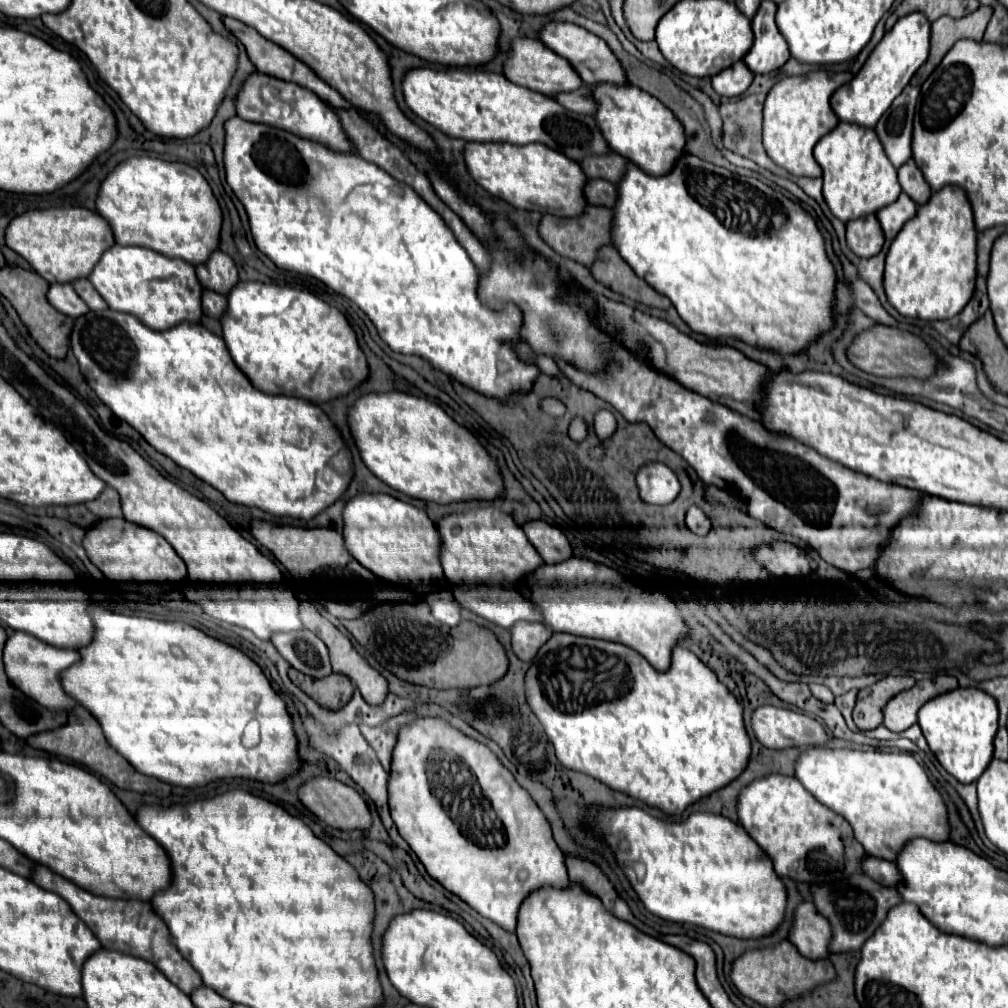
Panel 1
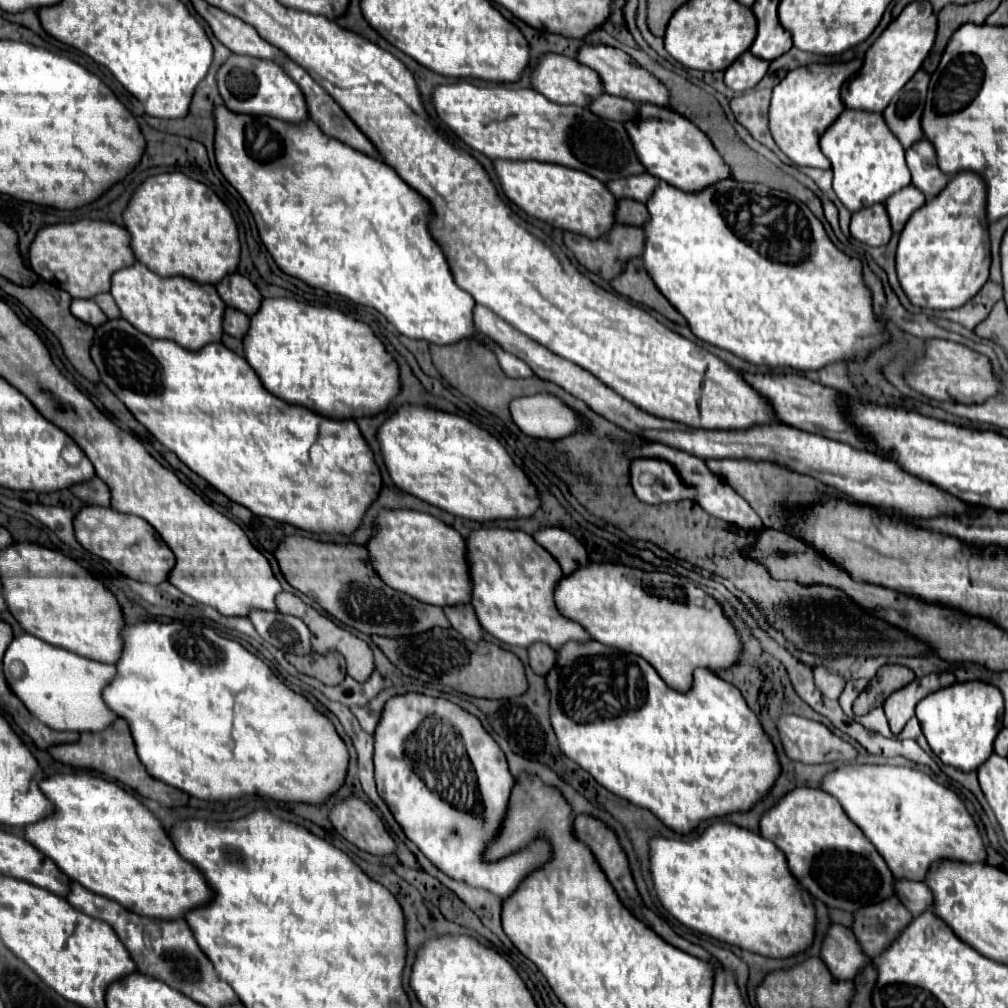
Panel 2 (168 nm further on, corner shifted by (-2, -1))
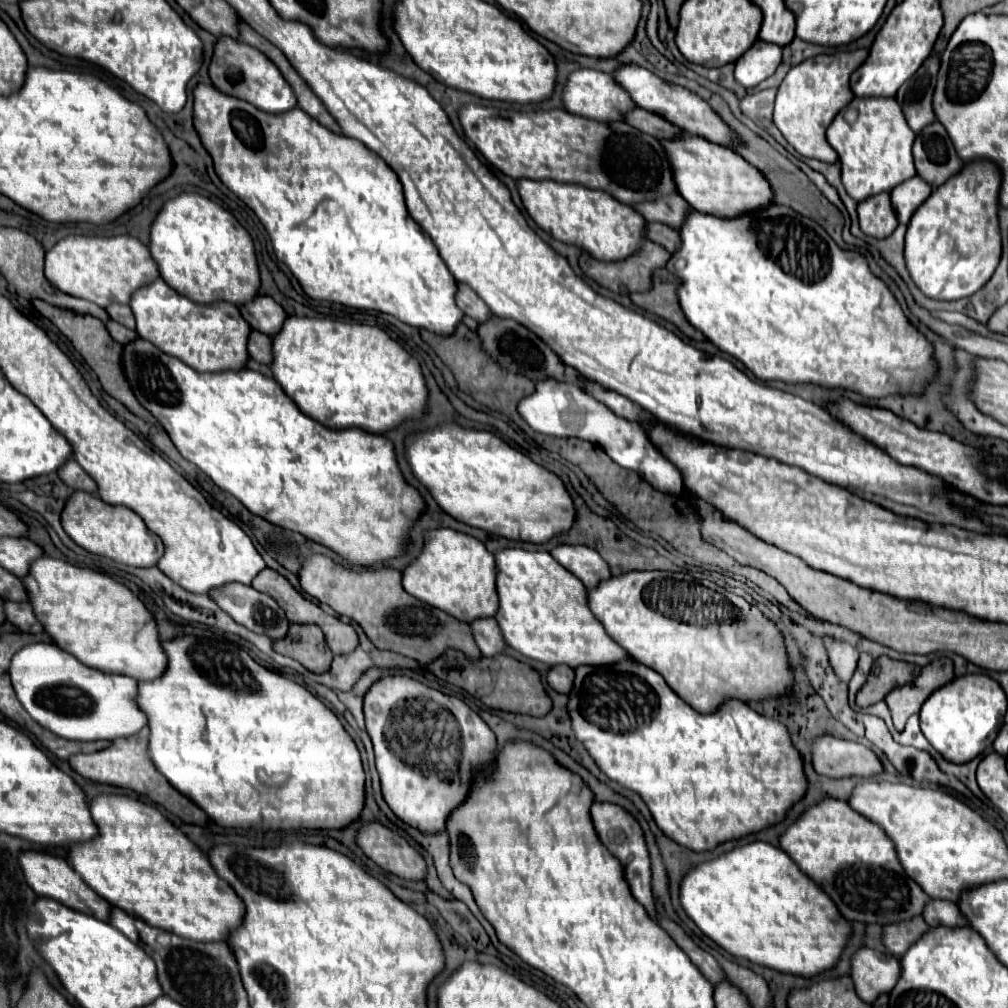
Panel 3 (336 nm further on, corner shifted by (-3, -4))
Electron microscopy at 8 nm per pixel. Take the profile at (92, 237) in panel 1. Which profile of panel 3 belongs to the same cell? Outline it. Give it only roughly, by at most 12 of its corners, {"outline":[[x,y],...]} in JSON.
{"outline":[[69,236],[45,256],[61,292],[129,304],[159,266],[131,236]]}

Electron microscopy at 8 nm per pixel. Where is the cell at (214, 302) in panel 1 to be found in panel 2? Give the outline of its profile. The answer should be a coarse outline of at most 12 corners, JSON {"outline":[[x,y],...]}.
{"outline":[[228,307],[224,333],[242,339],[248,315]]}

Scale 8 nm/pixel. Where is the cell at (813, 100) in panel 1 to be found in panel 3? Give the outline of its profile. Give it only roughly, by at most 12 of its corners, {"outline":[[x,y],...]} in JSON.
{"outline":[[869,50],[819,54],[789,70],[773,122],[803,156],[837,162],[825,138],[853,100]]}

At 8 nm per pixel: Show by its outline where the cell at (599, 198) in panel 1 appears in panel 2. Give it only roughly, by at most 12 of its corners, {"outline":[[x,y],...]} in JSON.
{"outline":[[618,199],[618,223],[644,225],[646,205],[634,199]]}

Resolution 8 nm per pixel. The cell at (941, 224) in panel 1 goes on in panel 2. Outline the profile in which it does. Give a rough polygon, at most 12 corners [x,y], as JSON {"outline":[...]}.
{"outline":[[986,185],[886,201],[900,287],[958,309],[990,269]]}

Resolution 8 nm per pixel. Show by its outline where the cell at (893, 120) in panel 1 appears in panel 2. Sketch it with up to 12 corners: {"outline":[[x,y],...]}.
{"outline":[[930,77],[906,83],[882,113],[904,149],[924,137],[920,117]]}

